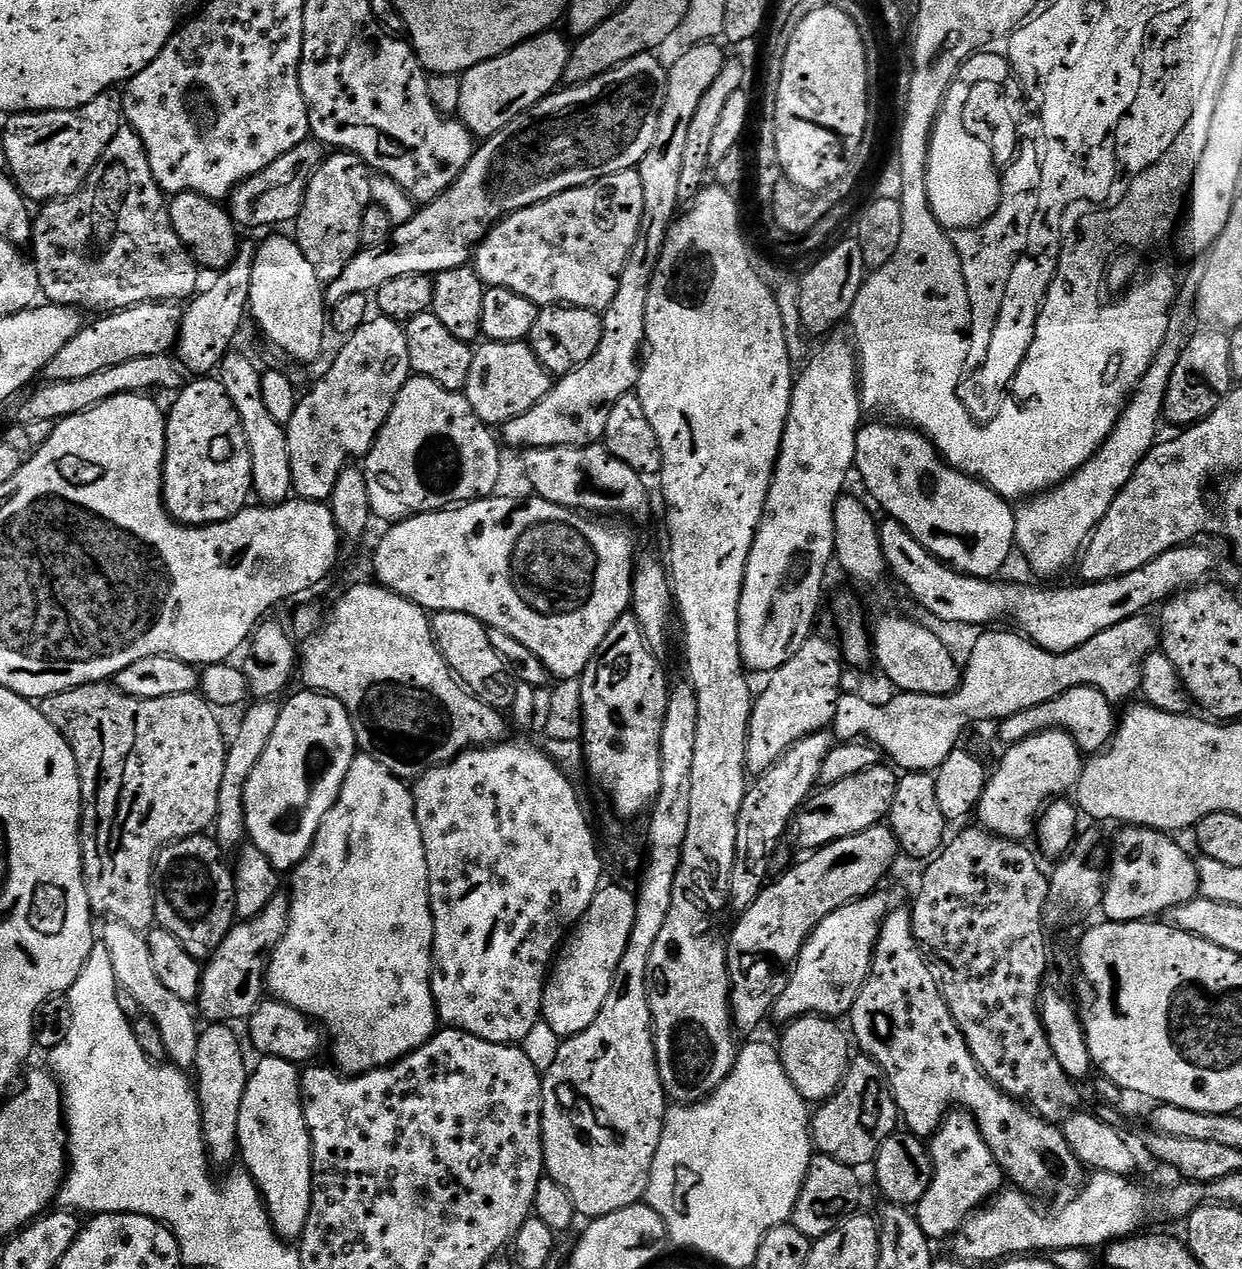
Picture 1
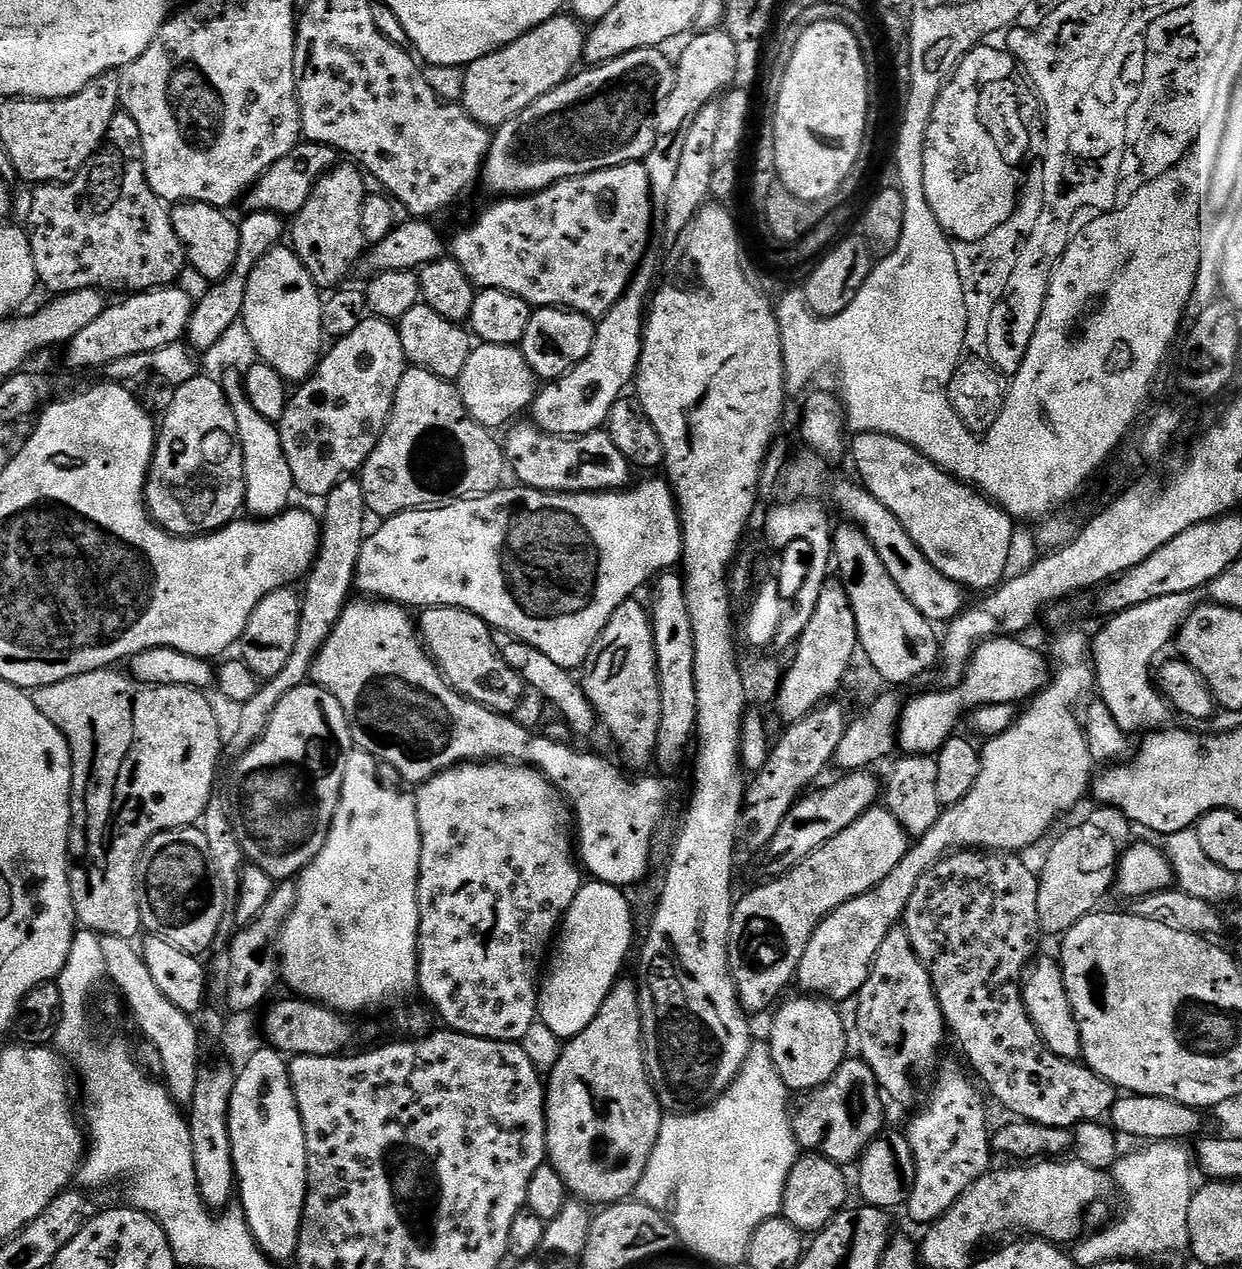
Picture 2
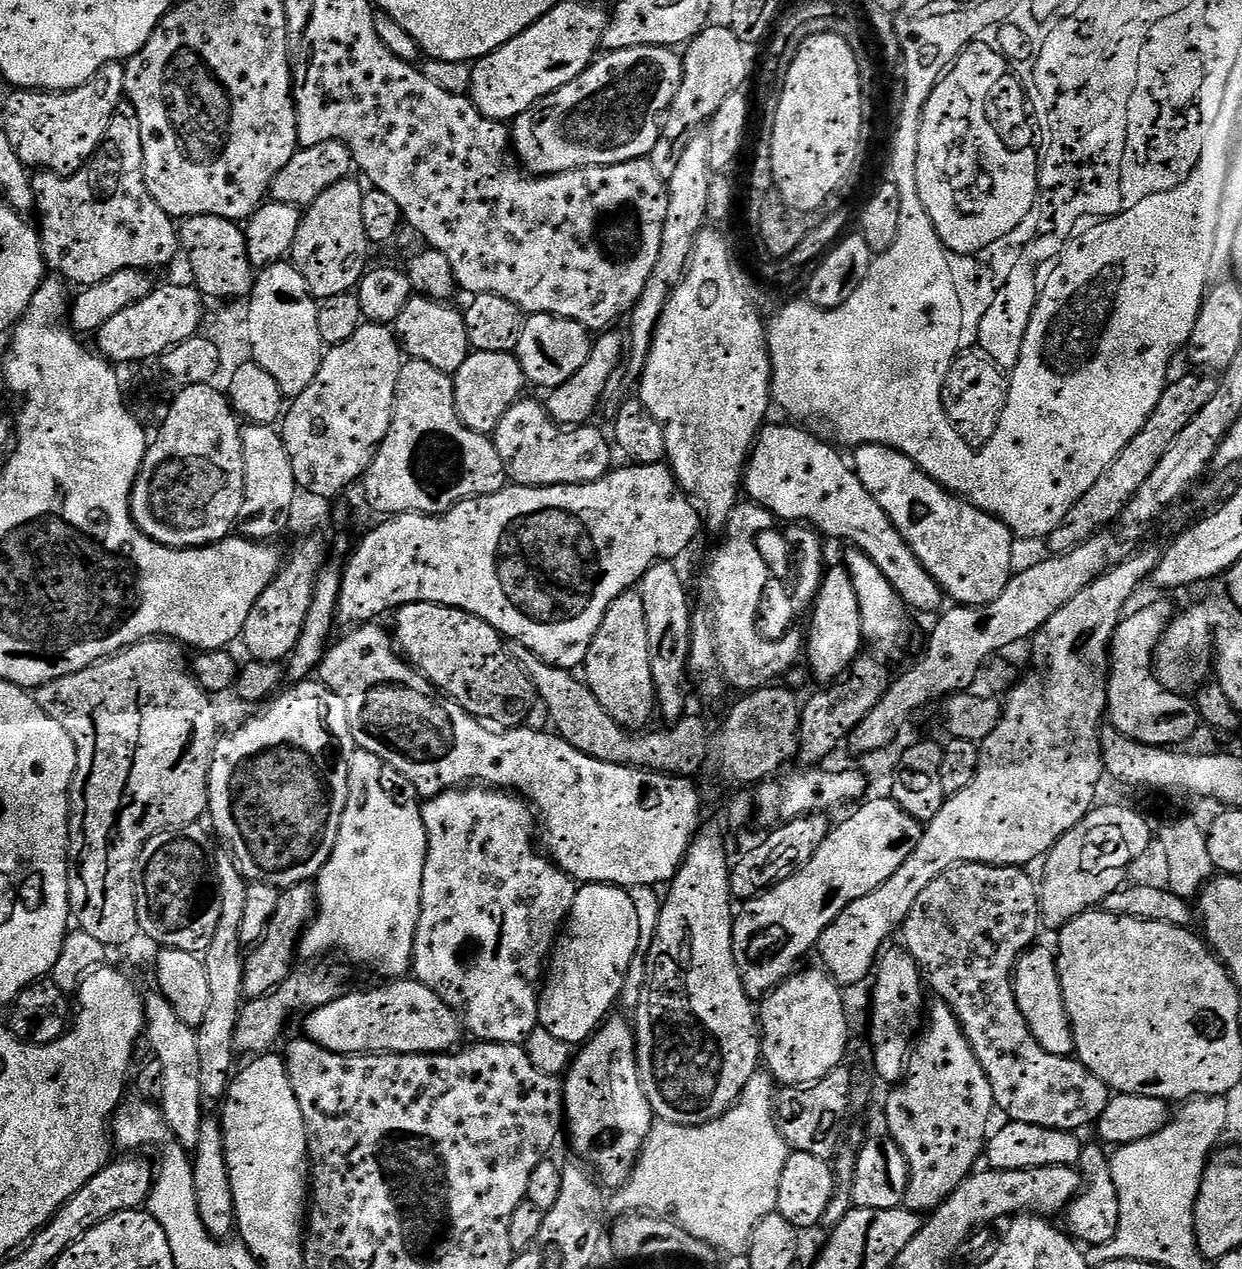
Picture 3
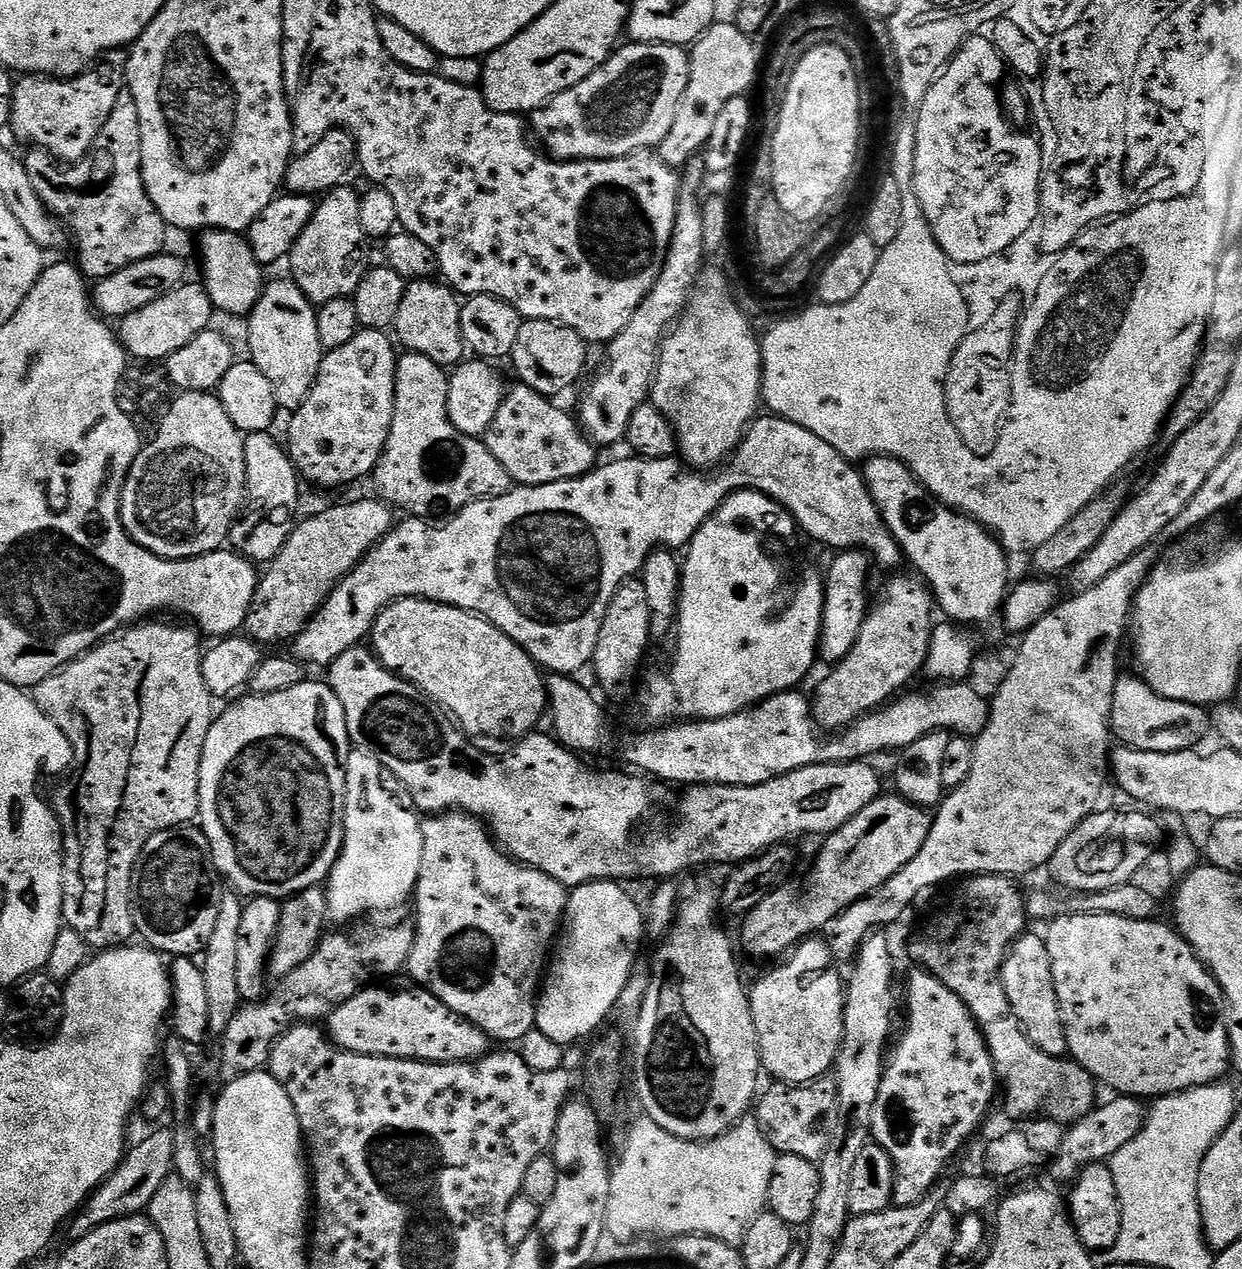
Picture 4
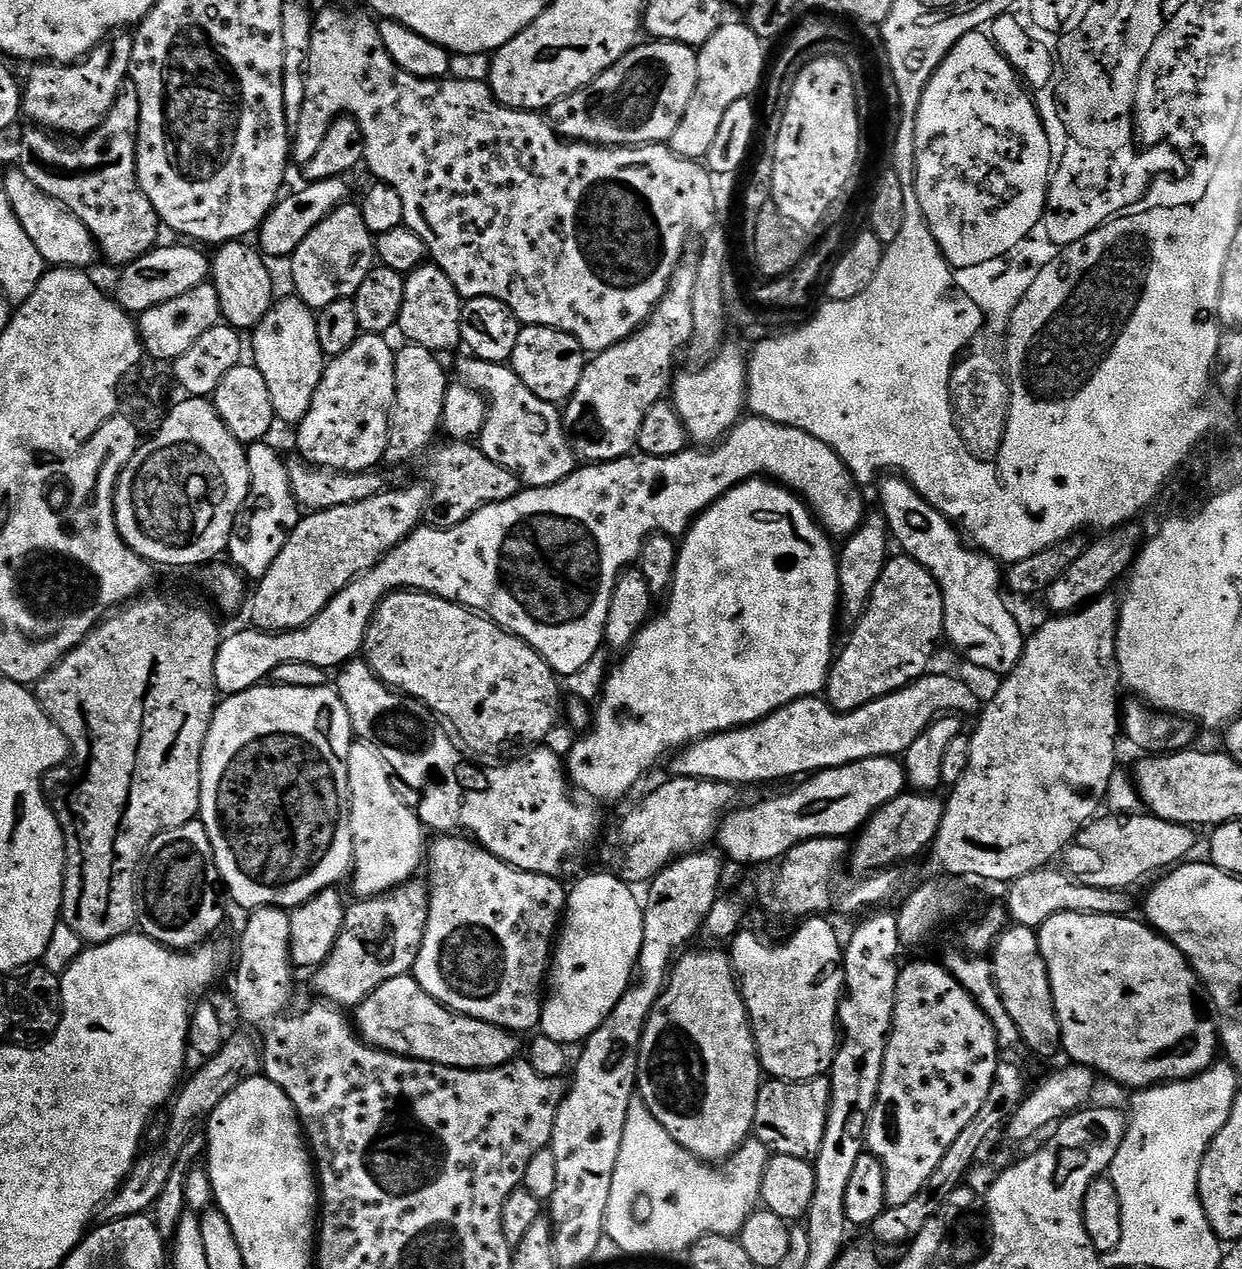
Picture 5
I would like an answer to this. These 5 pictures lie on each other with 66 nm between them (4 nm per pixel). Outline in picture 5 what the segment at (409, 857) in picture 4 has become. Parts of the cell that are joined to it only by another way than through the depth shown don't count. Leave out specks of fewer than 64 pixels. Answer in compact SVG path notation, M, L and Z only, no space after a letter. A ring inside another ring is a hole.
M356 740L350 746L346 754L348 761L348 794L350 797L350 830L352 831L352 858L354 867L350 873L350 885L360 898L369 896L382 896L385 892L392 891L399 884L413 879L416 872L421 871L422 861L426 856L426 829L417 816L415 807L407 804L402 797L396 793L392 785L394 773L386 758L382 758L378 746L370 746L370 742Z

